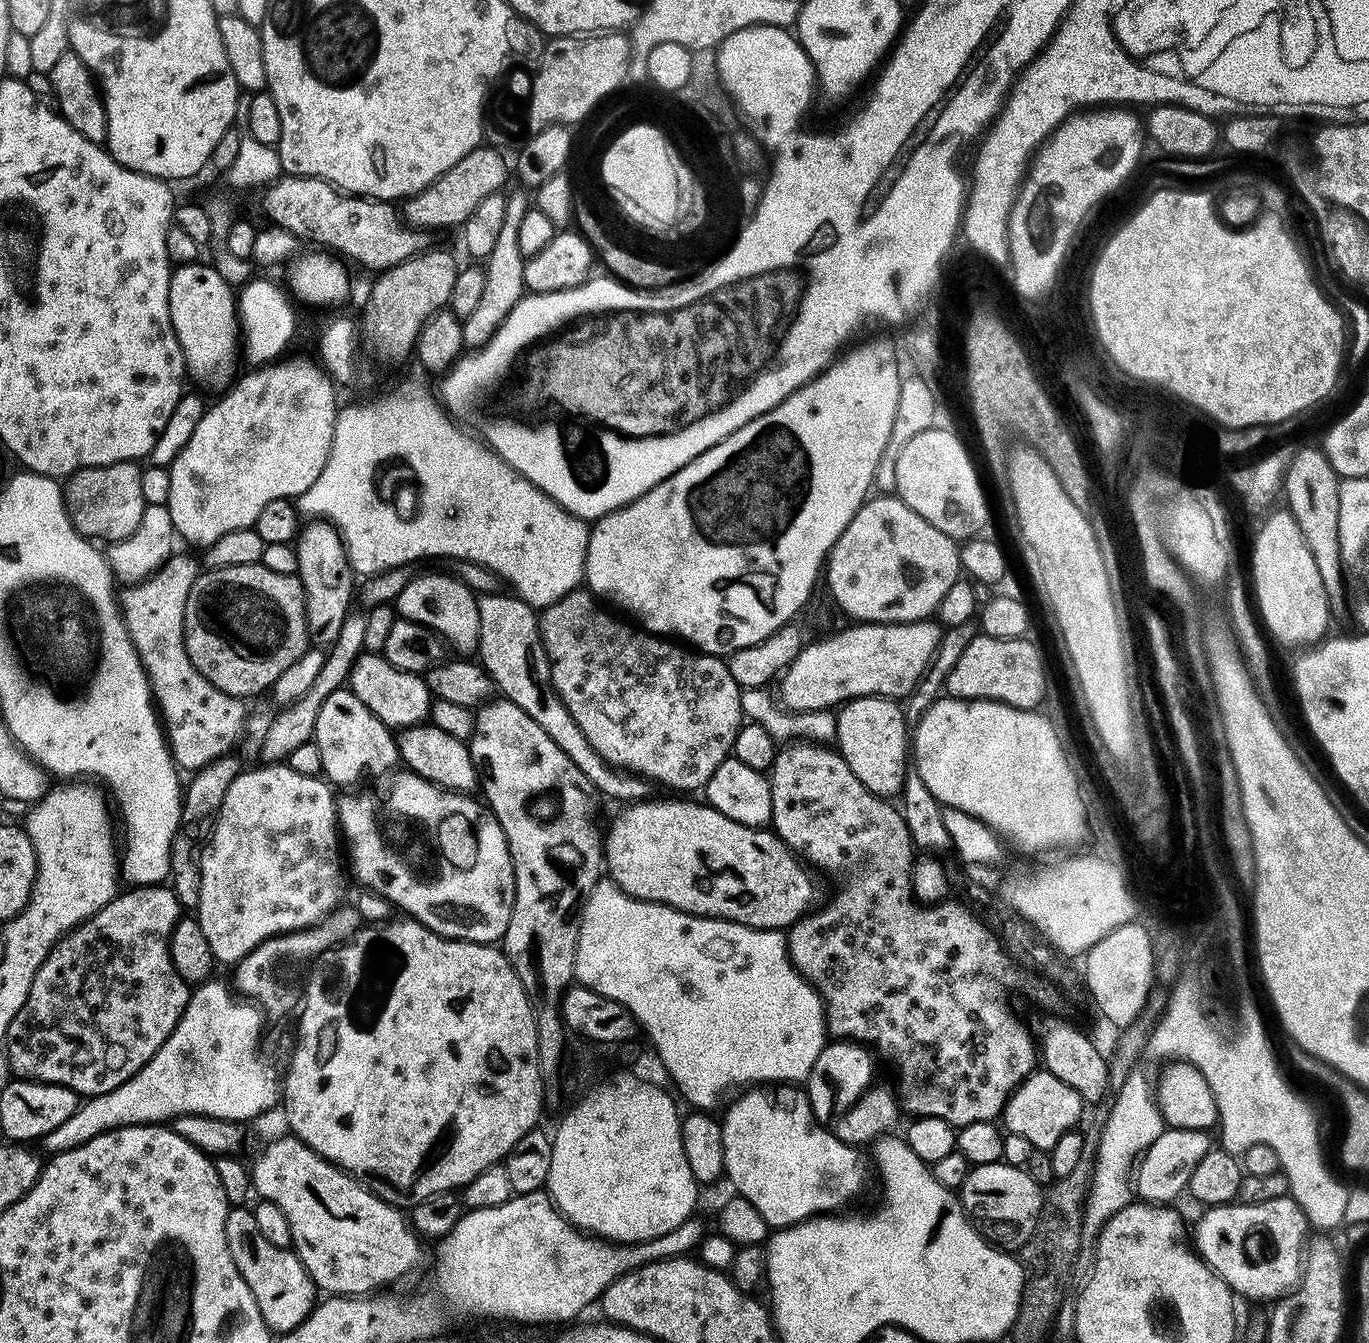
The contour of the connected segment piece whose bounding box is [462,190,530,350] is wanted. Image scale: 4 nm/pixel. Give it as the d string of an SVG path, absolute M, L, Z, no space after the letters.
M527 191L507 193L506 218L502 221L502 230L498 233L494 250L483 261L482 267L486 274L486 286L482 289L482 298L478 302L474 314L463 317L462 338L469 349L481 348L492 335L496 333L498 326L510 314L518 301L526 294L524 286L524 261L526 257L522 250L518 250L518 226L522 218L526 218L530 207L530 196Z

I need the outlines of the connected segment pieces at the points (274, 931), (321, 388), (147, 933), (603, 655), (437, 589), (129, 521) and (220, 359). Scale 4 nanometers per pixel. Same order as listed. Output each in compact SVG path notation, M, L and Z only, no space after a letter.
M268 762L260 767L264 768L252 768L249 772L248 769L241 770L234 778L234 782L230 782L230 790L226 790L226 798L222 802L219 814L214 818L212 834L198 852L200 877L202 878L198 919L202 926L202 934L206 934L206 942L210 942L213 961L220 963L221 960L222 963L229 964L229 966L239 964L254 949L262 946L268 940L273 940L276 936L315 928L317 924L327 920L341 903L340 891L344 888L344 872L340 869L342 836L338 831L336 818L338 800L335 795L332 797L333 789L320 776L298 774L296 771L290 770L287 763L284 762Z
M291 356L248 370L252 372L244 377L241 375L221 395L225 396L205 411L198 426L194 426L194 434L190 434L190 442L186 442L182 454L174 458L168 468L170 498L167 508L175 535L180 540L189 540L208 550L223 535L253 527L262 506L274 502L274 498L298 498L318 482L318 474L322 474L334 442L338 388L315 359Z
M164 884L132 886L127 890L129 892L121 891L117 894L109 904L102 906L102 910L98 910L77 928L72 929L71 932L65 932L64 937L53 946L52 953L48 955L46 962L42 962L42 966L38 966L38 974L34 974L30 994L26 994L26 1002L22 1006L22 1010L18 1010L18 1014L14 1014L8 1027L6 1041L8 1067L19 1079L35 1080L42 1084L61 1084L84 1098L106 1094L110 1090L122 1086L122 1082L134 1078L134 1074L138 1074L138 1070L142 1070L142 1066L146 1066L146 1062L150 1062L150 1058L154 1058L154 1054L178 1026L190 995L189 984L180 977L178 970L174 970L174 962L170 958L172 931L176 923L182 919L180 900L172 892L171 887Z
M577 590L539 613L540 641L548 655L554 690L570 710L570 718L578 722L586 742L613 768L668 788L703 789L714 770L729 759L742 723L742 689L734 682L734 674L721 657L637 630L627 619L611 616L599 606L591 592Z
M444 572L413 575L412 581L394 601L394 607L403 619L425 624L451 647L453 644L460 651L457 653L475 653L480 647L480 601L477 593L470 591L457 576Z
M123 460L101 468L80 468L63 481L64 505L70 522L93 541L117 542L131 537L142 522L145 510L139 463Z
M199 260L177 265L173 269L170 284L171 324L184 354L187 375L191 379L193 376L204 388L224 390L237 375L236 356L238 360L240 338L238 304L233 287L222 278L215 265L204 263Z

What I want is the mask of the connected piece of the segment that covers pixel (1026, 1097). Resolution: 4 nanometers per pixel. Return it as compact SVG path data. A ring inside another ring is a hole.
M1037 1070L1028 1075L1027 1080L1016 1089L1008 1098L1002 1113L1003 1127L1008 1132L1022 1134L1022 1138L1028 1139L1033 1148L1050 1150L1062 1134L1073 1131L1079 1125L1080 1116L1085 1110L1084 1099L1066 1086L1066 1082L1054 1078L1046 1070Z

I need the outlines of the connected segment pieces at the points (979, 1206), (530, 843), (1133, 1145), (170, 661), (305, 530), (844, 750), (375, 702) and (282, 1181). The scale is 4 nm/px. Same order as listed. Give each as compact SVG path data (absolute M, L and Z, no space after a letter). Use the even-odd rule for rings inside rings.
M1003 1162L975 1165L969 1171L966 1182L958 1189L958 1195L964 1213L976 1225L981 1236L1001 1250L1020 1250L1034 1232L1035 1223L1044 1209L1045 1193L1042 1191L1042 1185L1030 1178L1027 1167L1015 1168Z
M493 698L488 703L480 705L475 718L472 738L467 741L468 753L472 755L472 761L476 767L479 787L481 789L484 787L483 799L504 831L514 870L514 906L510 914L510 926L506 926L502 951L512 963L512 969L518 974L518 978L524 983L529 993L541 992L544 996L556 998L573 983L576 974L576 947L580 937L580 914L584 910L585 900L594 890L596 883L602 879L602 834L600 830L596 830L596 824L592 821L592 811L596 808L595 802L592 801L594 789L591 782L582 774L582 770L578 770L578 766L574 766L574 762L570 762L566 754L562 754L558 742L554 742L554 738L550 738L550 734L546 734L546 730L542 730L542 726L538 726L538 722L530 718L530 714L526 714L526 710L514 706L514 702Z
M1142 1068L1133 1069L1114 1096L1116 1098L1113 1104L1110 1104L1106 1127L1099 1139L1095 1170L1092 1172L1092 1182L1084 1208L1081 1234L1083 1243L1088 1246L1095 1245L1106 1221L1133 1201L1131 1174L1136 1159L1166 1130L1160 1108L1154 1099L1153 1081L1150 1082Z
M172 556L153 576L141 584L119 593L124 625L131 634L132 644L144 664L148 683L165 729L172 758L179 769L200 771L220 756L229 755L239 740L246 712L239 697L218 690L207 682L186 653L184 611L186 594L198 575L192 556Z
M316 518L301 527L294 547L297 554L297 570L304 587L306 598L306 618L308 619L308 639L317 649L328 650L342 630L342 622L352 605L352 578L354 569L339 532L331 524Z
M859 696L839 705L836 717L835 747L840 757L854 770L858 782L876 796L899 797L904 790L904 780L910 771L910 726L904 720L903 707L889 696Z
M361 654L348 676L348 684L353 694L362 702L362 706L366 706L366 710L377 716L389 730L412 728L429 719L434 697L428 691L427 679L414 672L398 670L382 654Z
M291 1134L272 1140L260 1152L260 1157L250 1164L250 1175L255 1195L269 1200L286 1214L292 1235L291 1247L297 1258L306 1266L317 1289L324 1294L337 1296L366 1296L379 1293L387 1284L408 1276L420 1264L421 1237L412 1230L407 1215L399 1207L388 1204L375 1192L365 1188L343 1168L331 1164L310 1146Z

